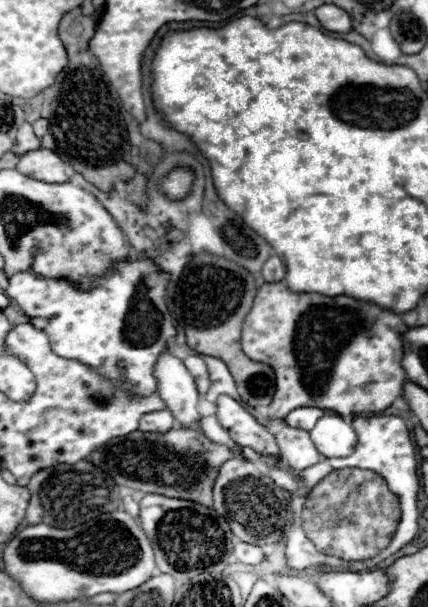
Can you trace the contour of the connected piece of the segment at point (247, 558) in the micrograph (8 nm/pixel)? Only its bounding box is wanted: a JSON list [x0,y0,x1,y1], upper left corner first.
[233,542,265,564]

